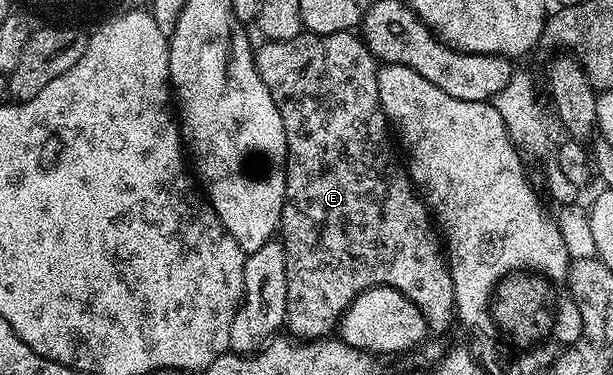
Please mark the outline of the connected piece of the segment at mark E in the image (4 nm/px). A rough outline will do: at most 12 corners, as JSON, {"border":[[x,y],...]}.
{"border":[[351,31],[260,42],[285,125],[286,330],[371,287],[457,323]]}

